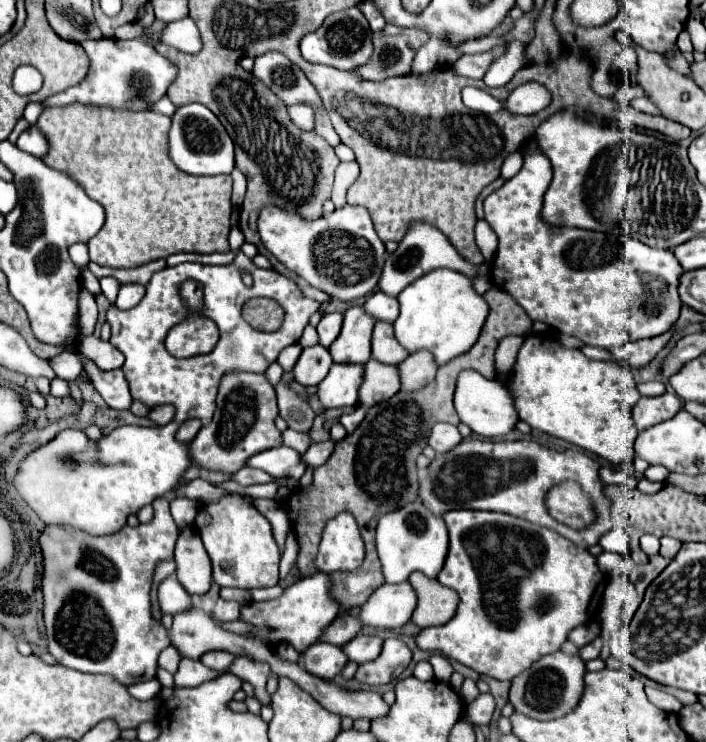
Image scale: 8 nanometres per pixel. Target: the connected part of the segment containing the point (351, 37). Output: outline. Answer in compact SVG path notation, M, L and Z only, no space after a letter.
M356 6L342 10L342 12L334 12L324 20L324 24L318 30L302 38L300 52L312 64L326 64L338 70L354 70L354 68L364 66L374 52L372 30L368 26L368 20Z

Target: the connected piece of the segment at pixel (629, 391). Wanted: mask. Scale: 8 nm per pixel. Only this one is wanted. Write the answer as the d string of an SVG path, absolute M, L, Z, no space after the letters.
M552 330L544 334L528 334L522 348L518 350L512 372L506 376L506 388L510 396L514 398L518 418L530 424L530 428L552 434L556 438L564 438L592 454L598 454L600 458L612 464L634 460L634 442L636 442L638 430L632 420L632 408L640 400L640 392L636 388L630 368L618 362L590 360L576 348L562 348L554 334L556 332Z

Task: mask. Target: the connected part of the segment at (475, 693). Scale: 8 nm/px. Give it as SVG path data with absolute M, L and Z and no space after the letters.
M466 678L464 684L462 684L462 690L460 690L460 696L462 696L464 700L476 700L476 698L480 696L480 690L478 690L476 682L470 680L470 678Z

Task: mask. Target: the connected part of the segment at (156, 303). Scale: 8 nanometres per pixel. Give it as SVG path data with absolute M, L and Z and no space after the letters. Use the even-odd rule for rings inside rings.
M236 252L236 258L232 264L226 266L204 266L204 264L178 264L174 268L164 268L152 276L152 280L146 286L146 294L140 300L138 306L122 312L116 306L110 306L106 320L112 326L110 344L114 344L124 356L126 362L122 366L130 394L134 400L140 400L148 408L156 408L162 404L172 404L176 408L174 422L182 424L188 418L198 418L202 424L208 424L212 420L214 408L216 408L216 392L220 376L228 370L240 370L240 372L256 372L262 374L266 368L276 362L278 354L290 346L296 344L302 336L302 330L306 328L310 316L320 308L320 304L312 298L306 298L298 284L276 270L262 270L256 268L254 262L242 254ZM248 270L254 278L254 284L248 288L242 284L240 272ZM186 280L194 280L202 286L204 292L204 304L202 304L202 316L216 322L220 328L220 340L216 348L206 356L194 356L194 358L174 358L164 348L166 334L172 326L176 326L180 320L188 316L188 308L182 302L180 286ZM250 298L272 298L284 308L284 324L276 332L260 332L248 326L242 318L242 306Z

